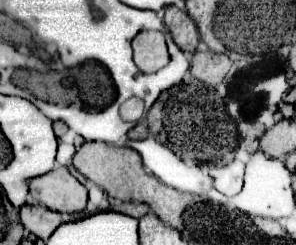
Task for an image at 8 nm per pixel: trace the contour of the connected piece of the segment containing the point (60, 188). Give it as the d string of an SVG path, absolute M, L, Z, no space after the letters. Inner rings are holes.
M58 167L30 181L30 203L46 205L58 213L80 213L86 209L88 191L66 167Z

